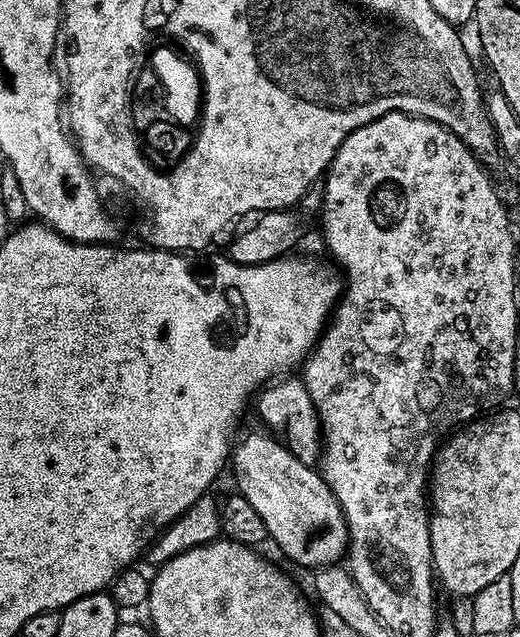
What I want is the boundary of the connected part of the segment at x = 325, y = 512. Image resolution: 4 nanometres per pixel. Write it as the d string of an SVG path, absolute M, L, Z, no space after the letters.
M264 433L249 434L241 443L238 441L232 447L231 470L233 466L233 478L237 481L236 493L244 496L251 504L251 508L259 512L271 542L274 542L291 561L298 562L301 566L313 566L312 568L340 563L347 554L349 529L339 500L335 500L335 492L331 492L329 485L314 467L303 464L303 460L296 458L285 447L284 441L278 440L272 433Z

